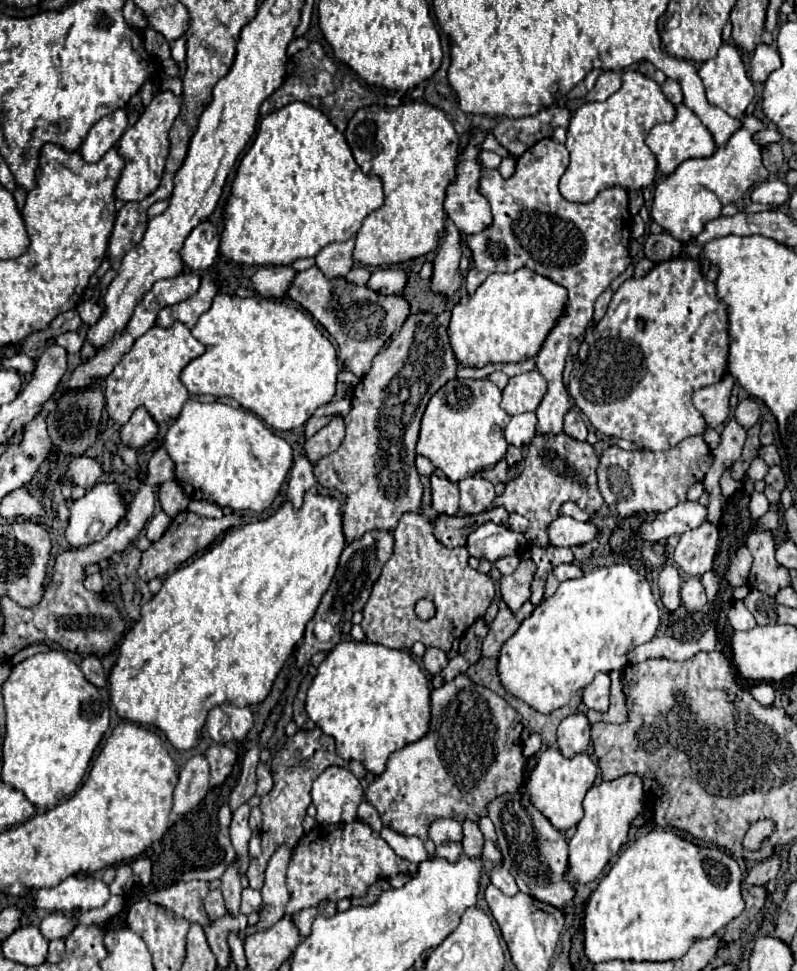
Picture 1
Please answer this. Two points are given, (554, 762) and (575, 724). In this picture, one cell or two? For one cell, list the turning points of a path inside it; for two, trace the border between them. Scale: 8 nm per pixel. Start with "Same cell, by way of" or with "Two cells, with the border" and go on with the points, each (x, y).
Two cells, with the border (556, 747), (560, 750), (560, 753), (562, 753), (562, 755), (567, 758), (572, 758), (576, 755), (579, 755), (580, 753), (586, 752)

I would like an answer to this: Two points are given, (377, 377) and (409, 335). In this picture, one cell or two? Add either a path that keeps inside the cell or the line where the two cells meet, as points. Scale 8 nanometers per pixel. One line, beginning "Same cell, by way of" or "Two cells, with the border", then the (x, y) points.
Same cell, by way of (396, 358)

